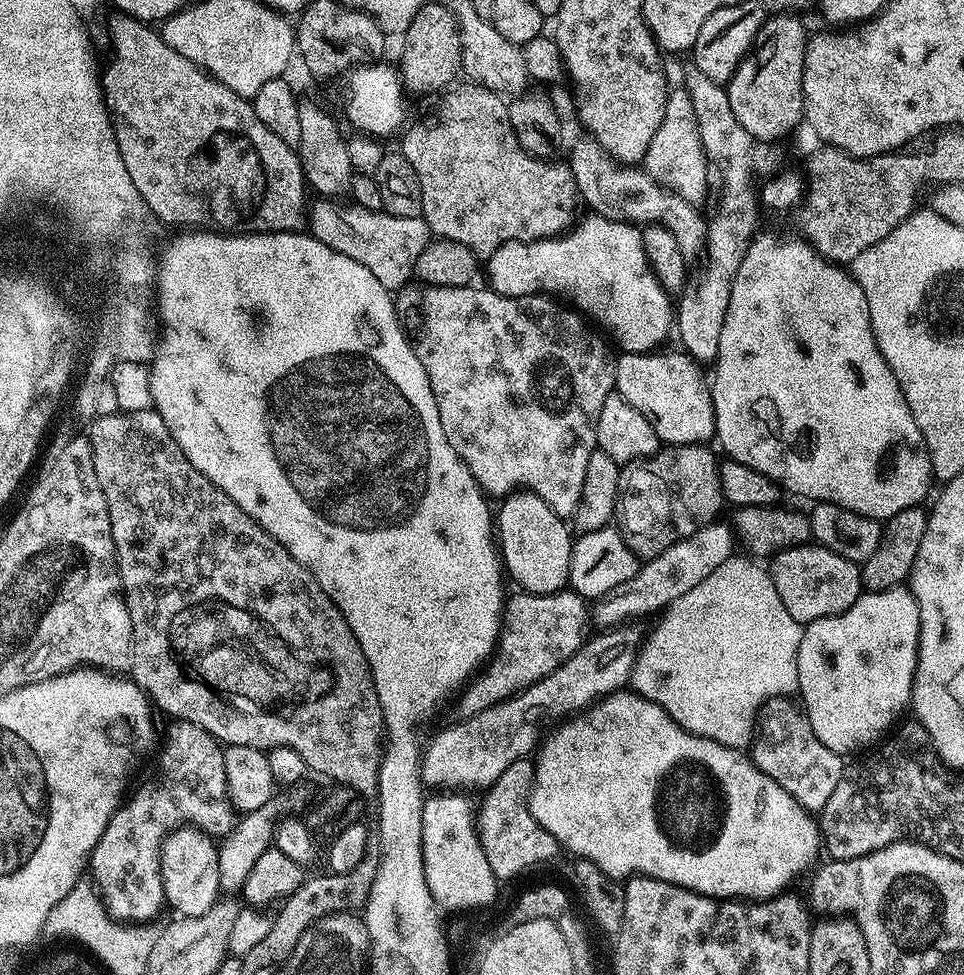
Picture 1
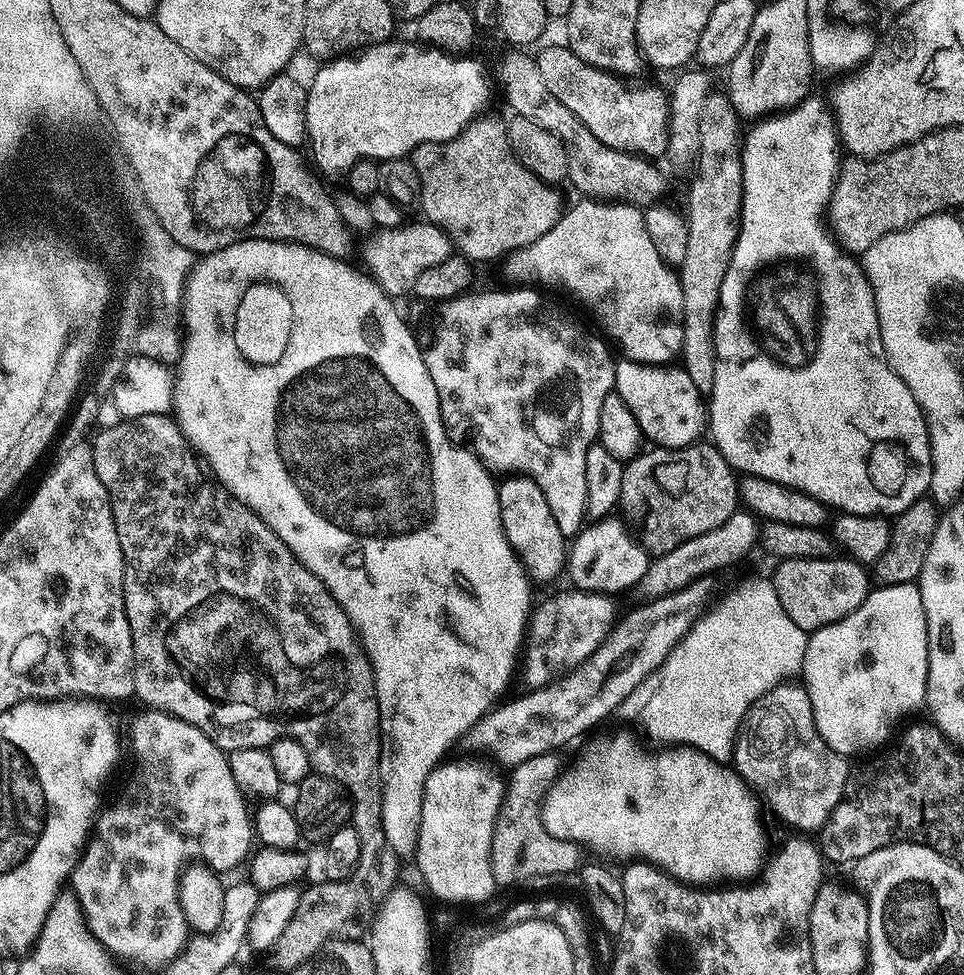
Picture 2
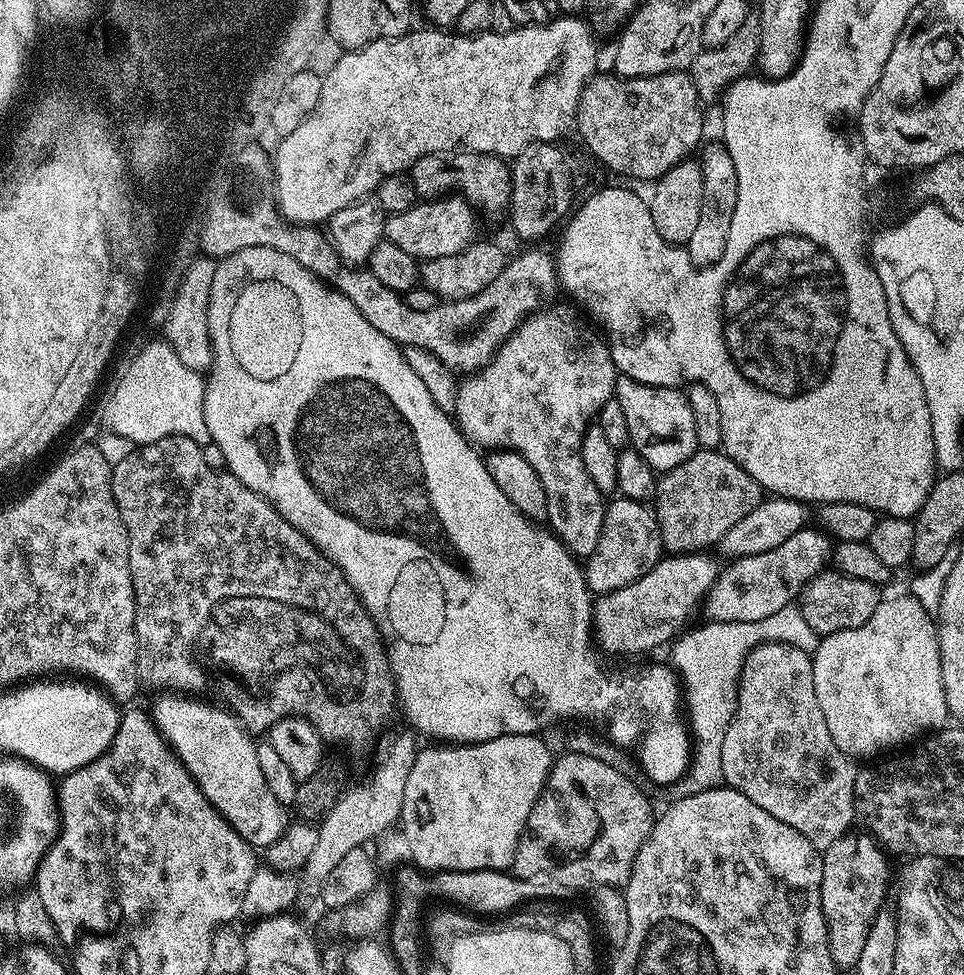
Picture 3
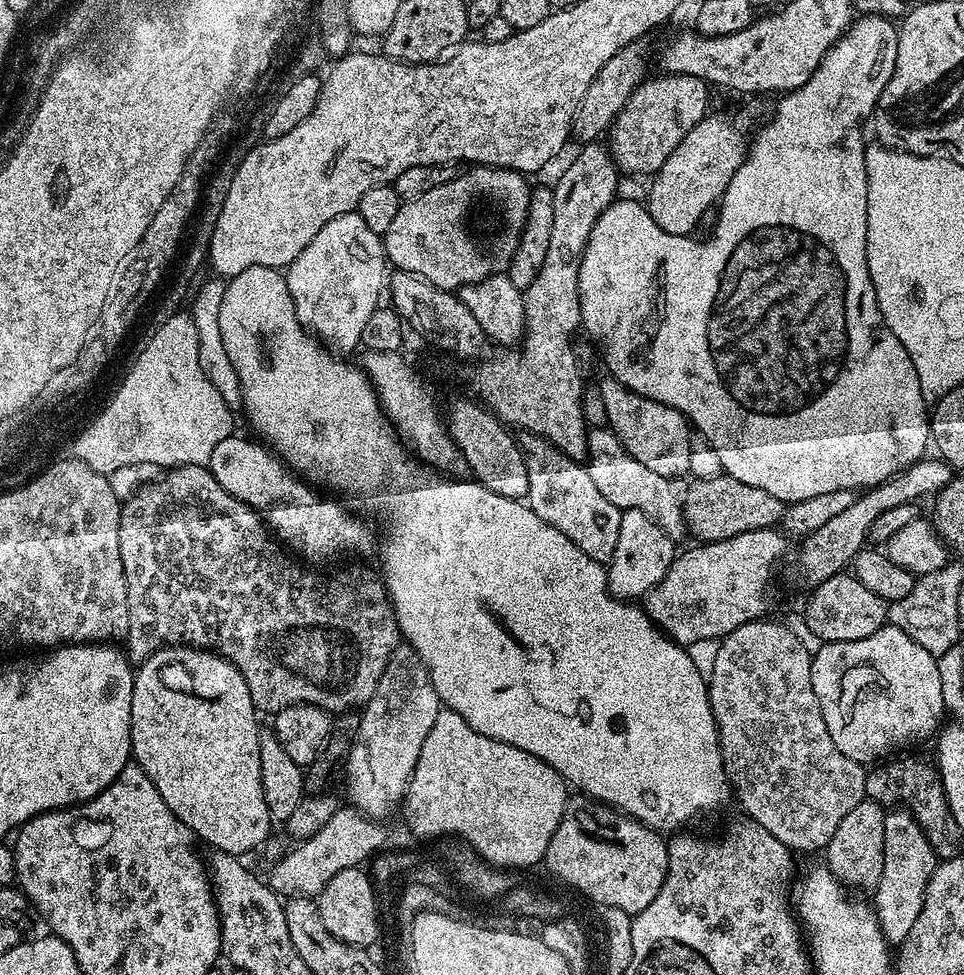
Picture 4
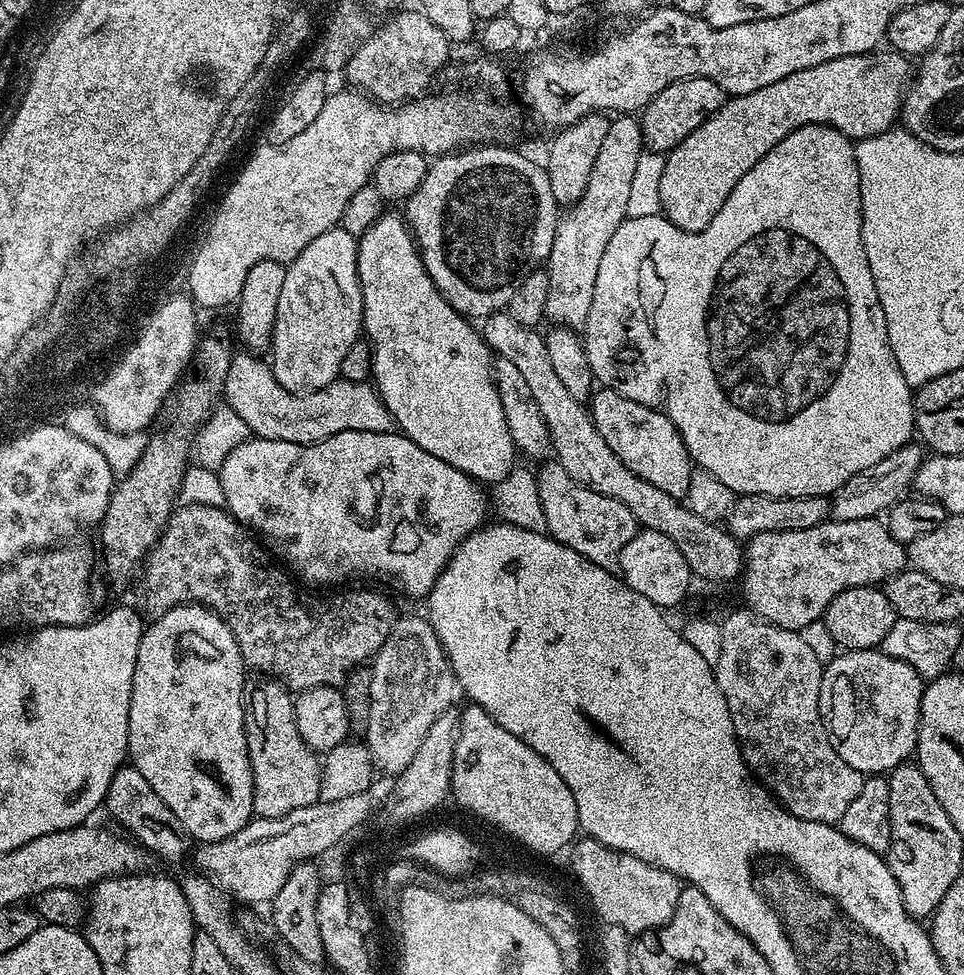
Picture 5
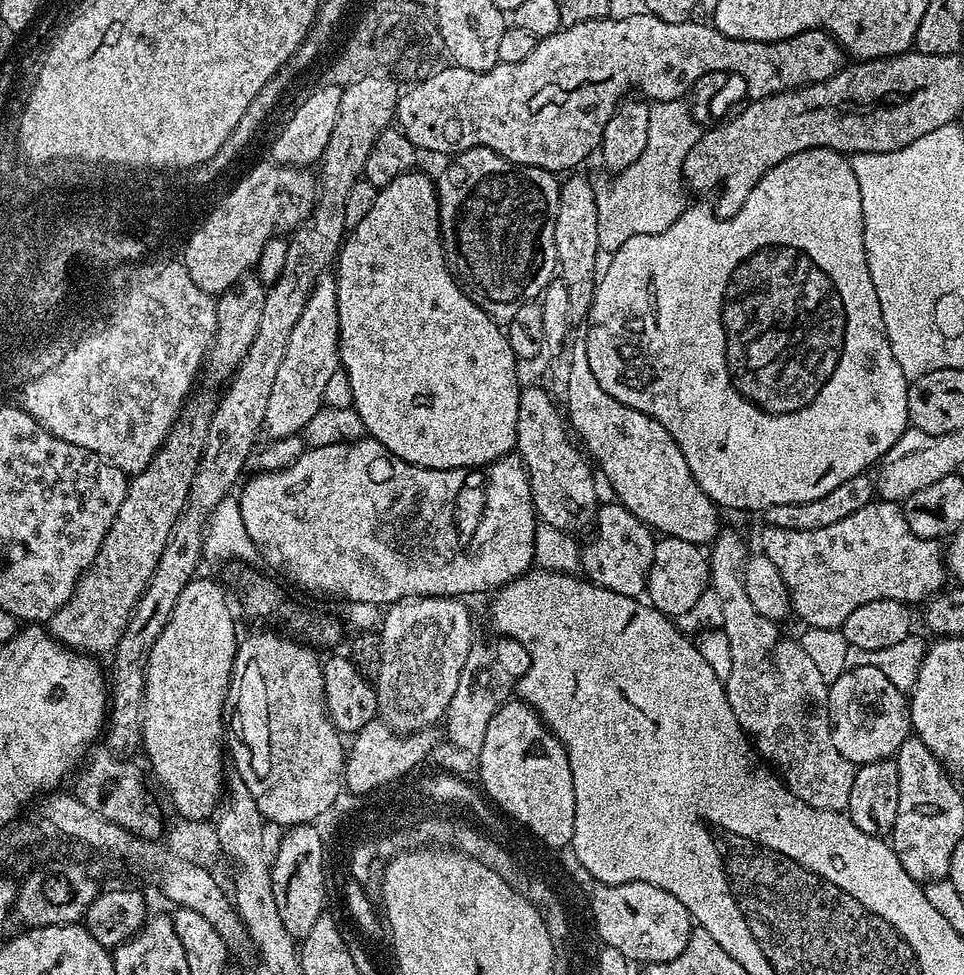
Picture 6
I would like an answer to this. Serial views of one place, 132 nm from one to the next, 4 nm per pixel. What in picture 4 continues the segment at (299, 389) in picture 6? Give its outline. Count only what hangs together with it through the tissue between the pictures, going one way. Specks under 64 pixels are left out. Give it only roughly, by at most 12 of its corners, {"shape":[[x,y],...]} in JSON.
{"shape":[[335,216],[284,272],[298,322],[360,344],[386,292],[381,233]]}

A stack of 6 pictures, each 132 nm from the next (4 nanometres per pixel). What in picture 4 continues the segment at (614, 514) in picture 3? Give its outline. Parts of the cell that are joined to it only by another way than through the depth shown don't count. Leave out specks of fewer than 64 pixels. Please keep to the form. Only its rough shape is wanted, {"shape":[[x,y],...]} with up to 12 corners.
{"shape":[[623,509],[608,588],[647,596],[677,545],[642,510]]}

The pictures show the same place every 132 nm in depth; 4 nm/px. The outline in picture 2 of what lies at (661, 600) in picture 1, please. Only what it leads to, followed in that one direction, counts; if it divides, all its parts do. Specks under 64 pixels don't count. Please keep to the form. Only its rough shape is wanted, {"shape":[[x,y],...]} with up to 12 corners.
{"shape":[[737,510],[649,563],[639,587],[655,598],[744,560],[762,524]]}

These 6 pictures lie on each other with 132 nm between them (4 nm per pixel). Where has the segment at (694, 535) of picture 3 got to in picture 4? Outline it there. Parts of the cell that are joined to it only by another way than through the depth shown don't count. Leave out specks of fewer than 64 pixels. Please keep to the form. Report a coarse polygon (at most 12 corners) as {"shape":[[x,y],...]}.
{"shape":[[727,474],[682,496],[697,541],[776,528],[786,506]]}

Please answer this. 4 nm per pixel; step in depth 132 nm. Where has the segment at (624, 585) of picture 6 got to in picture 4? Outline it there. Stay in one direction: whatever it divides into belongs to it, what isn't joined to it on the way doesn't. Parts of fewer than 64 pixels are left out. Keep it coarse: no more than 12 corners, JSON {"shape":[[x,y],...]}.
{"shape":[[540,434],[522,451],[526,503],[607,565],[621,509]]}

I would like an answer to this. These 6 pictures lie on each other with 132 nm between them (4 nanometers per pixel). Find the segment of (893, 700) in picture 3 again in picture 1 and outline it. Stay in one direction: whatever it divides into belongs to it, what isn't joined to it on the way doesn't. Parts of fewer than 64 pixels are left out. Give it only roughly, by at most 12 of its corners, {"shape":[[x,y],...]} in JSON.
{"shape":[[865,591],[804,628],[818,742],[871,749],[912,699],[918,602]]}

